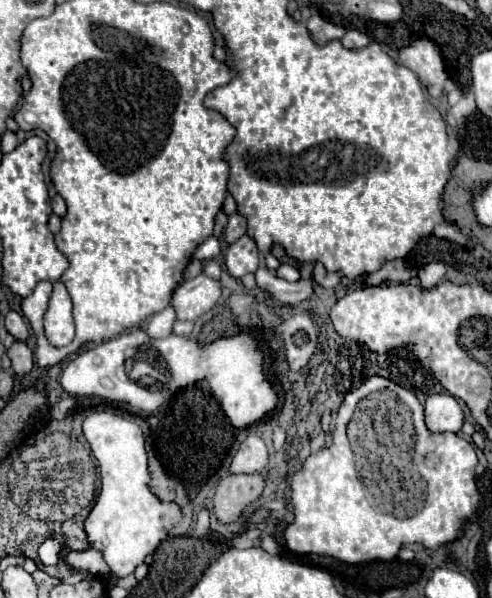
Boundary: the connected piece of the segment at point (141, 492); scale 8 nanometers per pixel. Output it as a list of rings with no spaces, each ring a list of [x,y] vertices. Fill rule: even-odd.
[[[107,407],[95,409],[87,413],[83,434],[101,470],[101,492],[83,524],[85,540],[91,548],[103,554],[110,575],[123,578],[157,550],[171,528],[181,522],[183,512],[177,502],[163,502],[153,494],[149,486],[151,472],[147,464],[145,436],[132,415]]]

